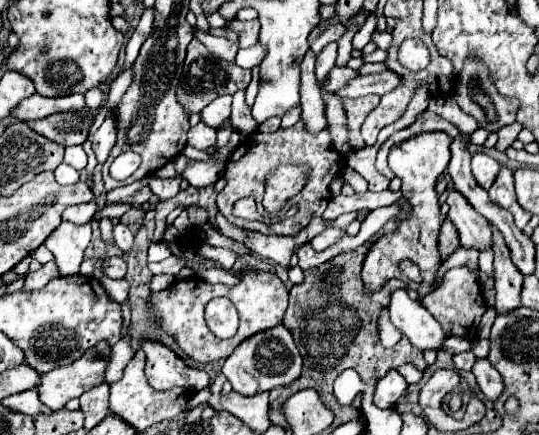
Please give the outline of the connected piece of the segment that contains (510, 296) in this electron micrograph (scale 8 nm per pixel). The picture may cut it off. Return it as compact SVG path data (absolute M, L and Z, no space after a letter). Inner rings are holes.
M493 228L493 274L495 274L495 290L497 290L497 302L495 312L507 314L521 306L521 286L523 286L523 274L511 264L511 252L507 250L507 244L503 236L499 236L499 230Z

